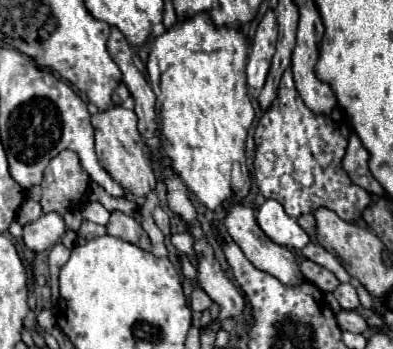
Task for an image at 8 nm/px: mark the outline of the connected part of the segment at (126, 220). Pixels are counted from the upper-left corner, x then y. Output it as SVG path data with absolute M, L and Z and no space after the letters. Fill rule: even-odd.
M113 210L111 212L111 218L107 222L107 234L119 236L119 238L123 238L127 242L133 242L133 244L137 244L143 250L151 250L149 236L141 228L141 224L133 216L123 214L119 210Z

